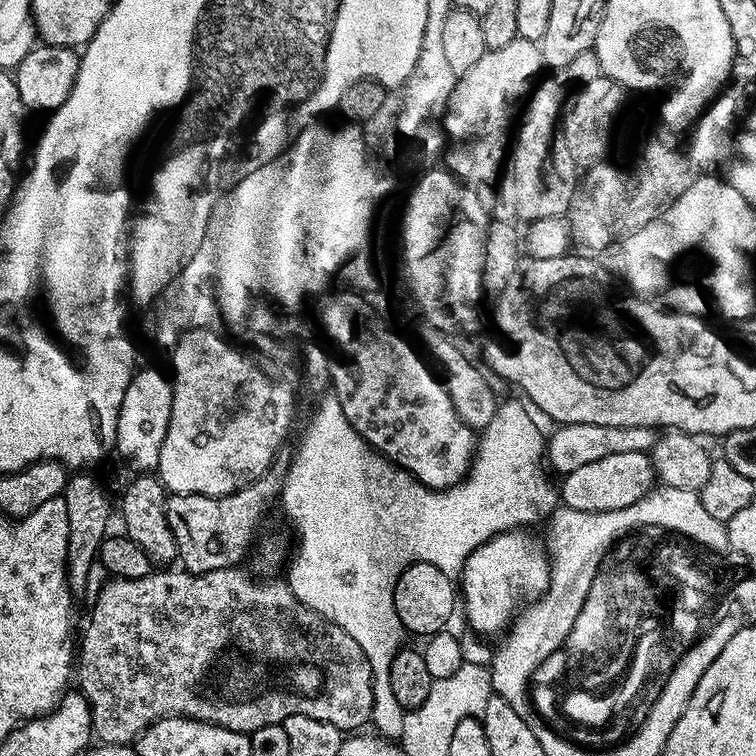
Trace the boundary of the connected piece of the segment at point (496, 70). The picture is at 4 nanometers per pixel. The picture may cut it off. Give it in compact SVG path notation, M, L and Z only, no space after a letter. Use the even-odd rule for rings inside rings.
M517 38L506 46L485 50L475 66L470 66L470 70L457 75L444 116L447 135L453 141L456 139L475 142L482 136L499 133L503 129L500 127L515 114L516 103L531 93L541 75L540 68L544 67L539 43L535 40Z

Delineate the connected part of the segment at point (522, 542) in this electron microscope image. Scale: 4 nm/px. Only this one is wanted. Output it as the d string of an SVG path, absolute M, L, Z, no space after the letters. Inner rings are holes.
M528 530L503 532L478 546L478 550L466 558L460 575L462 606L466 608L472 630L481 637L499 637L511 625L522 606L543 596L548 589L552 566L541 537L539 540L530 533Z

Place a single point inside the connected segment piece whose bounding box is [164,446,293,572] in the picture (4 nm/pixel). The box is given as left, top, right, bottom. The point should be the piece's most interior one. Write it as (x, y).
(211, 532)

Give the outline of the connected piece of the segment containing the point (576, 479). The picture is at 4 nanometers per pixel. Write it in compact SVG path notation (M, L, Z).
M631 452L598 458L598 462L589 462L586 466L567 473L561 480L564 481L559 481L558 496L563 507L587 512L609 512L630 506L638 502L638 498L652 491L656 471L652 468L652 458L649 453Z

